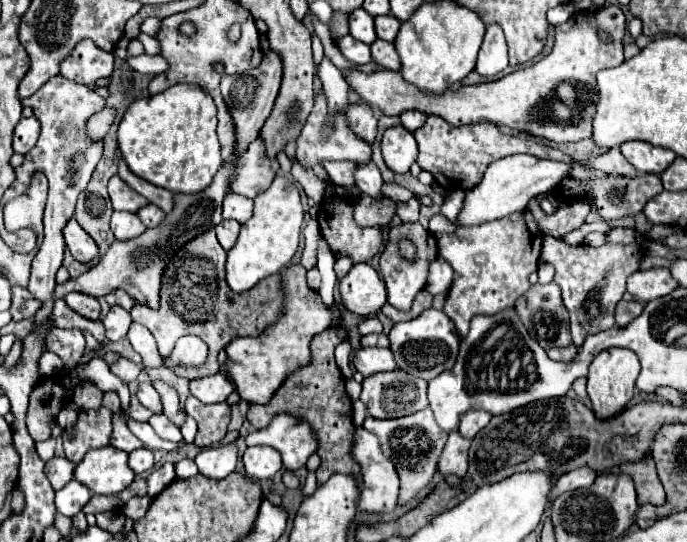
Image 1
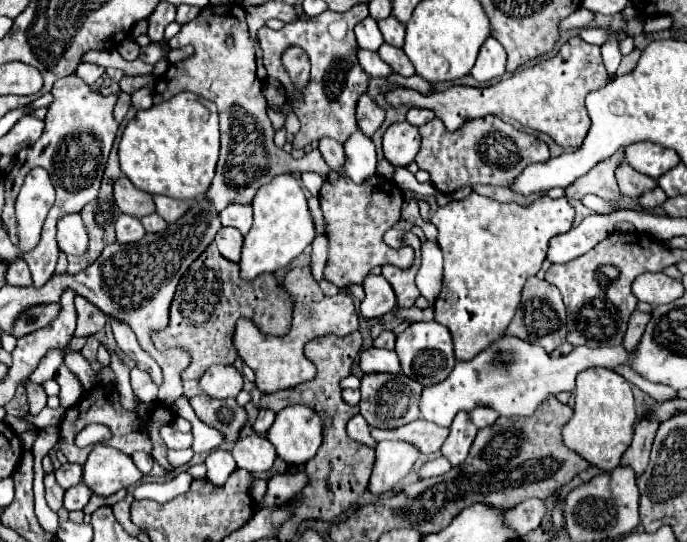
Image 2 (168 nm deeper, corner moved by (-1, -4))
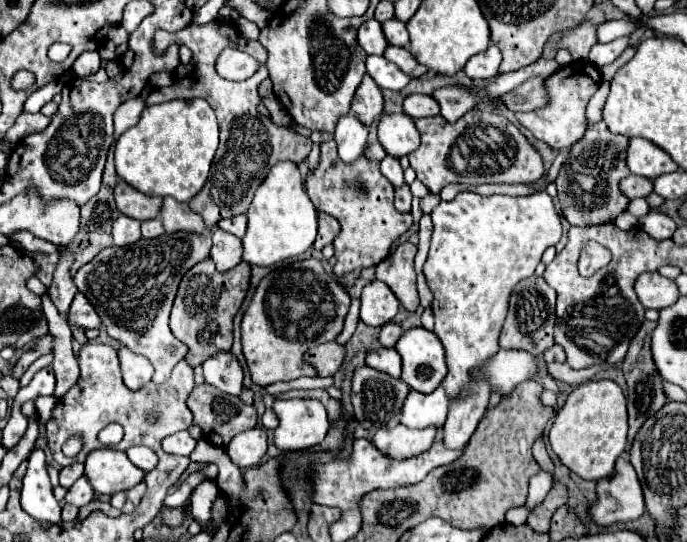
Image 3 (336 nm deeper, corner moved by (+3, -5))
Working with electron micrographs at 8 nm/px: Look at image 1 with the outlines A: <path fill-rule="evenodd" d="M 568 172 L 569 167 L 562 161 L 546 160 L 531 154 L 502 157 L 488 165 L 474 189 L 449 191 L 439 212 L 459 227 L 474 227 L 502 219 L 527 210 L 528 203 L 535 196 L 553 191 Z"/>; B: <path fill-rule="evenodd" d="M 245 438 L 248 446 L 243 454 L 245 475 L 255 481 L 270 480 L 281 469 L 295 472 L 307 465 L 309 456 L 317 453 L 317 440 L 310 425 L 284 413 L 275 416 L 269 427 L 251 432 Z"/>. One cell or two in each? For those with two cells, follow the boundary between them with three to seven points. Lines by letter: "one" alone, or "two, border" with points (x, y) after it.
A: two, border (465, 191), (462, 196), (461, 206), (454, 217), (455, 222)
B: two, border (248, 447), (251, 445), (269, 445), (280, 456), (283, 468)

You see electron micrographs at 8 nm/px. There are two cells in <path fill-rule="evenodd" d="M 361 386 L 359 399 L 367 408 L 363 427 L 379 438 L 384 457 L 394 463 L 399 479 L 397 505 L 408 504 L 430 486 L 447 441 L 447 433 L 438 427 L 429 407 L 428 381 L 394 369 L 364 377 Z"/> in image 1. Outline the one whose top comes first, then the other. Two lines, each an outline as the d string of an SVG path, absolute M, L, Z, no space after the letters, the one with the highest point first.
M394 369L364 377L359 399L366 405L367 415L378 419L394 419L414 414L429 407L427 398L428 381L409 372Z
M431 407L394 419L378 419L367 415L363 427L379 438L384 457L394 463L399 479L397 505L408 504L414 496L426 492L439 469L439 460L447 441L447 433L438 427Z

